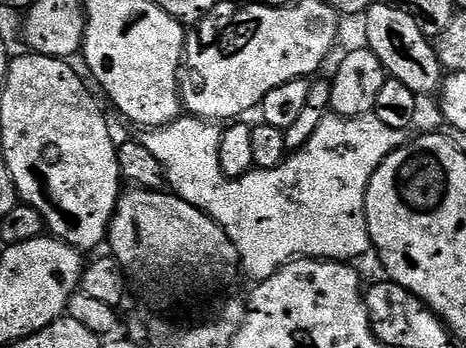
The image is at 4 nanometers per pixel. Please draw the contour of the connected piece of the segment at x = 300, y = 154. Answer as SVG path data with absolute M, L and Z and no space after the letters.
M182 115L172 123L161 125L155 129L145 130L141 134L140 140L144 143L144 147L148 147L149 153L155 157L156 163L160 163L165 184L177 196L183 197L188 203L192 203L192 207L196 207L202 213L208 213L211 219L226 232L228 239L232 239L232 243L238 252L241 272L243 274L247 273L252 279L251 282L257 283L268 279L277 269L287 265L289 261L300 257L318 257L321 261L354 263L357 262L357 257L362 257L366 252L368 254L371 252L370 232L368 231L368 223L366 222L366 192L368 191L368 183L372 179L374 172L380 167L380 163L384 163L384 159L388 159L388 155L392 151L396 151L401 145L406 144L408 140L407 130L388 127L388 123L384 123L377 115L369 117L335 117L328 115L320 123L320 127L316 127L316 131L312 131L312 139L308 139L308 143L304 143L304 147L293 150L281 165L277 165L274 169L253 168L249 173L245 173L243 177L231 177L228 179L220 167L220 159L218 158L219 134L217 132L198 133L198 125L200 126L199 118L193 115Z

